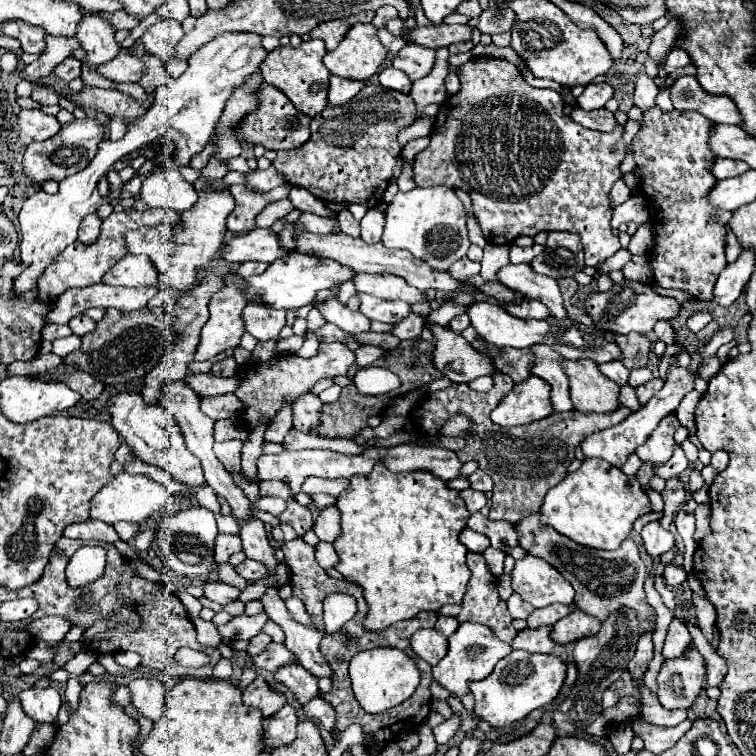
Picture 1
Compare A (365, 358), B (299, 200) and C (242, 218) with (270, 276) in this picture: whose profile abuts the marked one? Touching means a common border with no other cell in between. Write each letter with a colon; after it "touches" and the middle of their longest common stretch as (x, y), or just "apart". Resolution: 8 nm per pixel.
A: apart
B: apart
C: apart

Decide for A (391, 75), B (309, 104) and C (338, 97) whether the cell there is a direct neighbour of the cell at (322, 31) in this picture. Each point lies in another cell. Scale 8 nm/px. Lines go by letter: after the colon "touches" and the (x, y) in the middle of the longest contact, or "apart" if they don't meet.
A: apart
B: touches (321, 40)
C: apart

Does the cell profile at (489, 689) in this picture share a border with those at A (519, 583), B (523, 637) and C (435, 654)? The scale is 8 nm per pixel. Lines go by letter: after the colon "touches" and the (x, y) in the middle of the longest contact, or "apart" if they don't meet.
A: apart
B: touches (531, 651)
C: apart

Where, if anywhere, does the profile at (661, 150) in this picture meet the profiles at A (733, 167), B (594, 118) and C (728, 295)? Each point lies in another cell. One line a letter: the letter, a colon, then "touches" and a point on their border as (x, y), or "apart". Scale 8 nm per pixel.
A: touches (710, 170)
B: apart
C: touches (715, 281)

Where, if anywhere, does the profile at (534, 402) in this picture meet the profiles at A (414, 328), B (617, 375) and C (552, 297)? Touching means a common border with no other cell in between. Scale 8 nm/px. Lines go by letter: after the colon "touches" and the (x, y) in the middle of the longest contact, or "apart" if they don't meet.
A: apart
B: apart
C: apart

